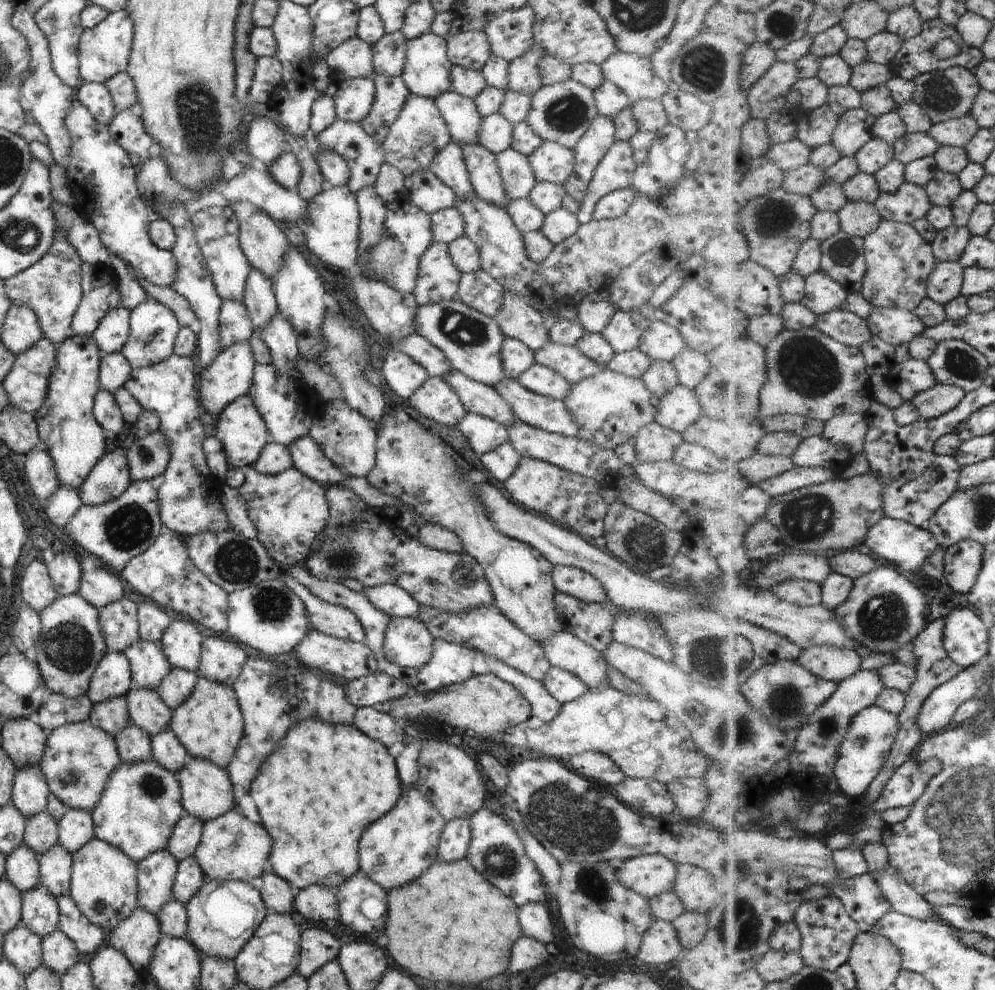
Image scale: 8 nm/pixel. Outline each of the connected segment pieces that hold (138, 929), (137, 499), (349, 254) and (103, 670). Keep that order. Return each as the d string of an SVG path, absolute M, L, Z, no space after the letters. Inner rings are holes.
M136 906L126 919L123 919L114 929L111 929L110 933L106 934L106 944L123 954L127 962L138 973L149 968L152 952L161 936L163 934L159 930L156 916Z
M133 481L111 502L102 505L81 505L63 527L81 550L95 556L101 564L120 572L131 558L147 550L159 536L160 521L156 490L149 481Z
M324 181L321 190L305 202L306 211L298 225L305 246L329 267L339 271L355 269L359 215L354 194L347 185L331 187Z
M105 651L102 659L97 663L93 671L86 695L93 705L113 697L123 697L131 688L131 682L131 671L127 657L123 653Z

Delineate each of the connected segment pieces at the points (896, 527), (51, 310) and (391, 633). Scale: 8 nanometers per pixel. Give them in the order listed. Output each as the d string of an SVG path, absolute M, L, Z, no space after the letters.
M887 515L867 533L867 546L881 558L898 564L903 570L917 572L939 547L936 536L927 527L891 519Z
M57 227L47 252L23 272L4 280L5 294L10 304L26 305L36 316L42 336L52 343L62 343L70 334L73 313L81 300L82 260L64 239L66 233Z
M387 619L382 634L382 655L399 668L418 669L430 659L433 641L417 619Z

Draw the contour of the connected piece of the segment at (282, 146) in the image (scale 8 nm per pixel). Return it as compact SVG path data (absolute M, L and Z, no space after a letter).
M255 115L250 121L245 142L255 163L262 168L267 168L281 153L289 152L283 130L263 115Z

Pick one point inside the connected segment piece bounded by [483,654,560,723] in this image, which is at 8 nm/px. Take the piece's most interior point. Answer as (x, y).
(542, 705)

